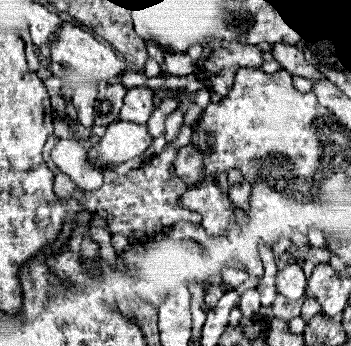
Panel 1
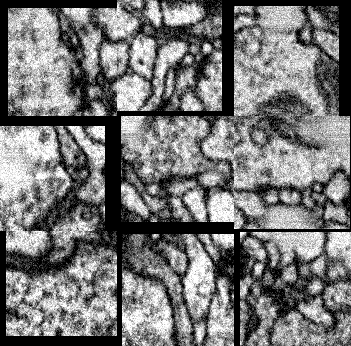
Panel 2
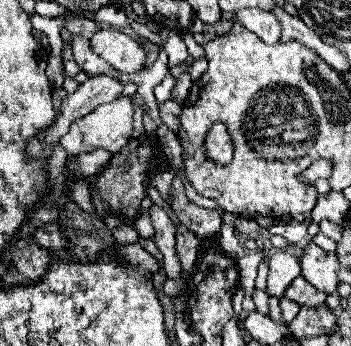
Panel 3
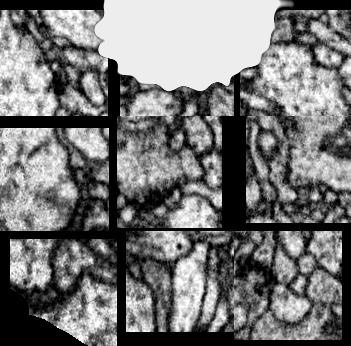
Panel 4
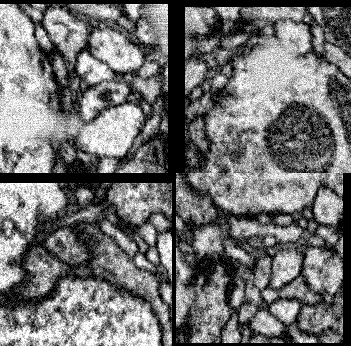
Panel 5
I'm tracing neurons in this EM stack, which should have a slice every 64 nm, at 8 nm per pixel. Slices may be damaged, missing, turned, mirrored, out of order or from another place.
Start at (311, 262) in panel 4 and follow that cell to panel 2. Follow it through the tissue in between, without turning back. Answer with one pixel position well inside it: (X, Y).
(335, 272)

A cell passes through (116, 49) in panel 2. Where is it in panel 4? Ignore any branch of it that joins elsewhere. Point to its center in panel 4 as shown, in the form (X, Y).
(91, 88)

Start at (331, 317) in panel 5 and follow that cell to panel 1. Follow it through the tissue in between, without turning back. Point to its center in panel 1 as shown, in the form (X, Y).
(323, 331)

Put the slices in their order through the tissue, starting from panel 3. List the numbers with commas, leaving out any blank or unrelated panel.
3, 5, 2, 1, 4

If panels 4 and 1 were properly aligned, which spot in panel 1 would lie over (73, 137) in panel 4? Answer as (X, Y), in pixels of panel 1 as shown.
(65, 159)

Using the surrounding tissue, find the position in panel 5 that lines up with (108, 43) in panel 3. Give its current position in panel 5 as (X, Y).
(112, 49)

